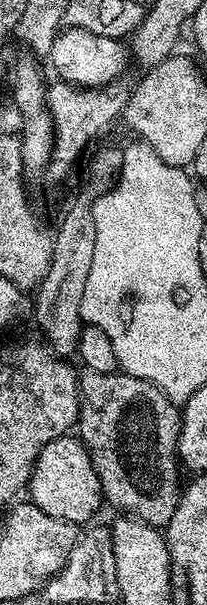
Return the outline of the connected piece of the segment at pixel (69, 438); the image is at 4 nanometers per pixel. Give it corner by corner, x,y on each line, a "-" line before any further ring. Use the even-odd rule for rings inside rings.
73,434
55,438
55,442
47,442
47,446
43,446
27,485
28,492
28,499
39,506
43,514
51,514
51,518
78,526
88,525
88,520
103,505
99,474
91,462
84,442

